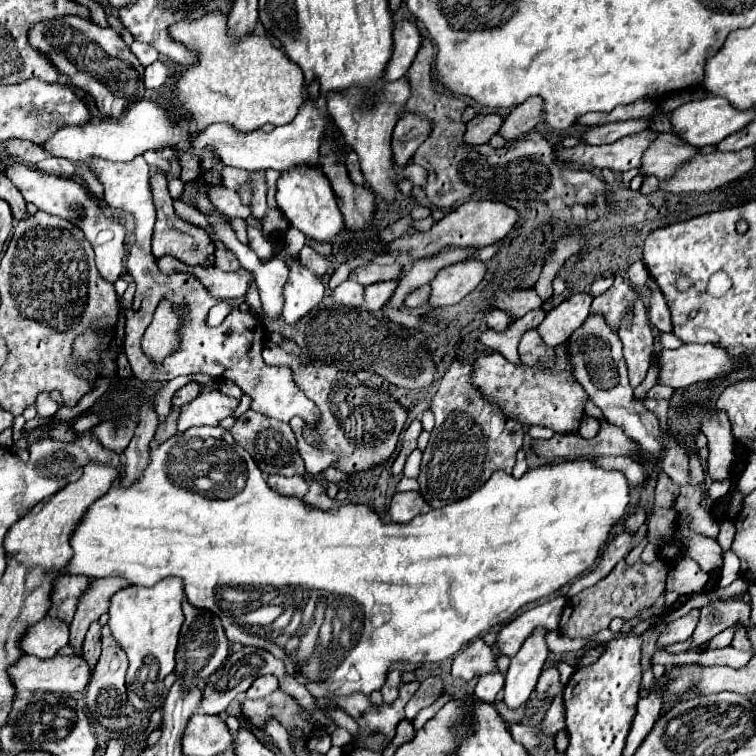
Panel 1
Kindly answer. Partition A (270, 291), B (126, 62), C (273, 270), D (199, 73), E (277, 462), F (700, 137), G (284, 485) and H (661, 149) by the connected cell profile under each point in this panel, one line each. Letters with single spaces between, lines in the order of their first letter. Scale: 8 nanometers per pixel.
A C
B
D
E
F
G
H

